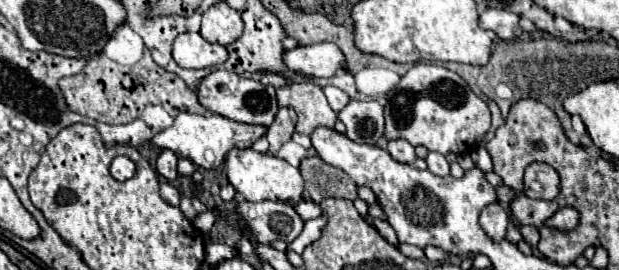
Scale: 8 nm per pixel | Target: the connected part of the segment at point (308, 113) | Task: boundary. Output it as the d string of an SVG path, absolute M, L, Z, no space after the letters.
M288 80L286 86L276 88L276 98L278 106L296 110L296 132L310 134L318 126L334 128L334 122L338 120L338 114L330 108L322 88L316 84Z

